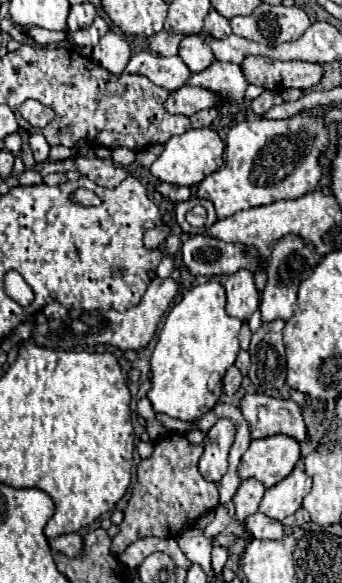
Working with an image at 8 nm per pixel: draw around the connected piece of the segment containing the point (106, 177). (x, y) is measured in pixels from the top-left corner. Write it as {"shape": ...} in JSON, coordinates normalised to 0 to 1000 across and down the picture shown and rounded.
{"shape":[[[193,271],[175,278],[129,278],[117,298],[146,298],[146,295],[205,295],[205,292],[228,292],[240,302],[263,305],[269,312],[281,312],[287,319],[304,319],[316,326],[339,322],[368,302],[374,295],[333,281],[322,271]]]}

